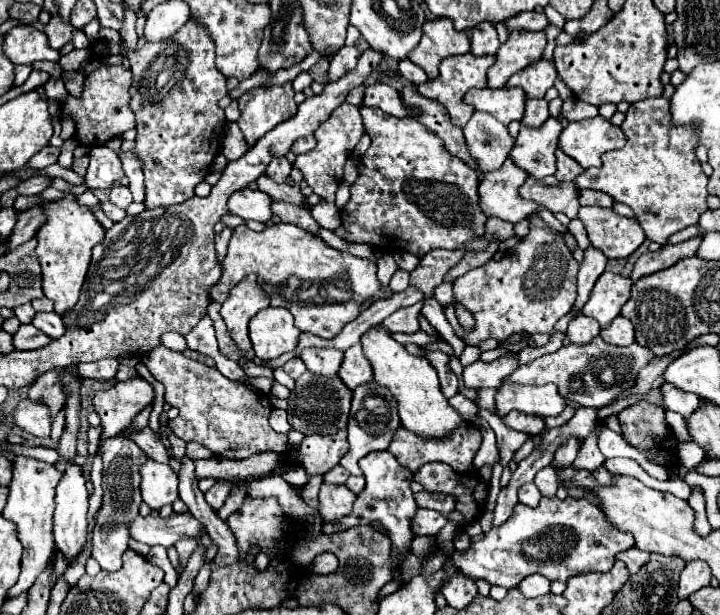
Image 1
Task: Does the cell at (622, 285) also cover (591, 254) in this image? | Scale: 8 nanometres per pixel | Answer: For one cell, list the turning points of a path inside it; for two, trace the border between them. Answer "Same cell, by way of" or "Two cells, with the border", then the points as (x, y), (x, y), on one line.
Two cells, with the border (580, 312), (581, 309), (584, 307), (584, 304), (589, 300), (590, 292), (592, 291), (594, 284), (597, 283), (598, 278), (606, 271)

